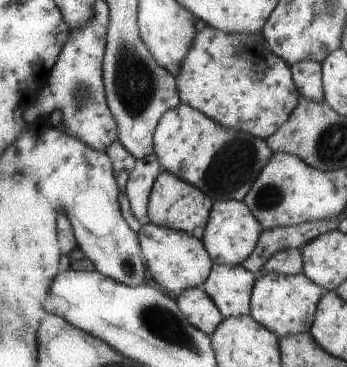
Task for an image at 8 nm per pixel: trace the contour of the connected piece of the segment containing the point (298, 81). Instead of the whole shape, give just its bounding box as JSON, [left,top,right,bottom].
[291,61,323,103]

